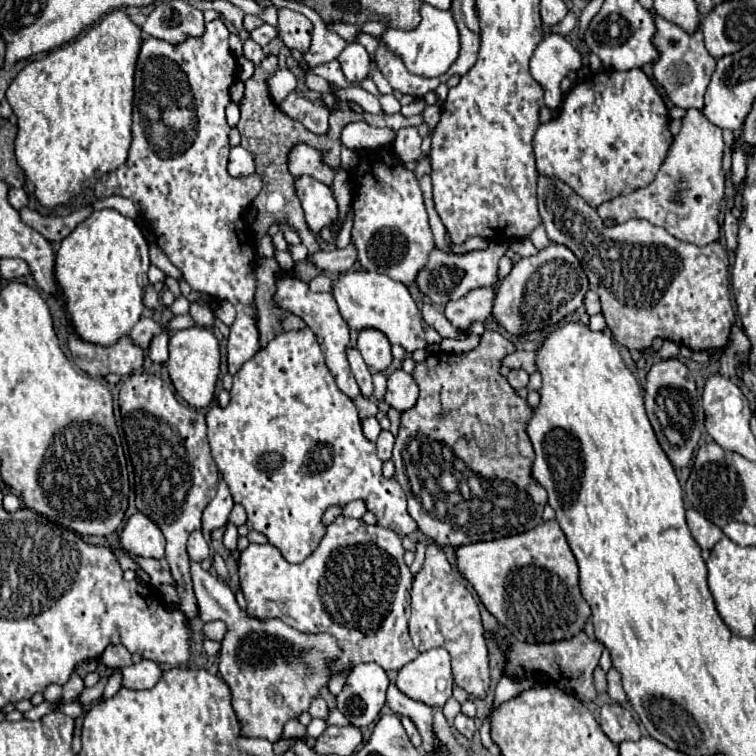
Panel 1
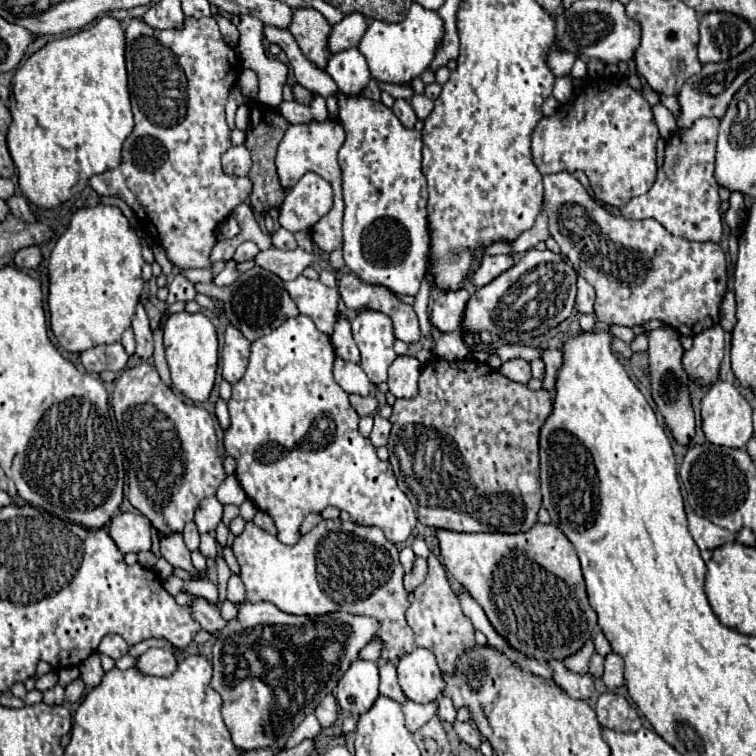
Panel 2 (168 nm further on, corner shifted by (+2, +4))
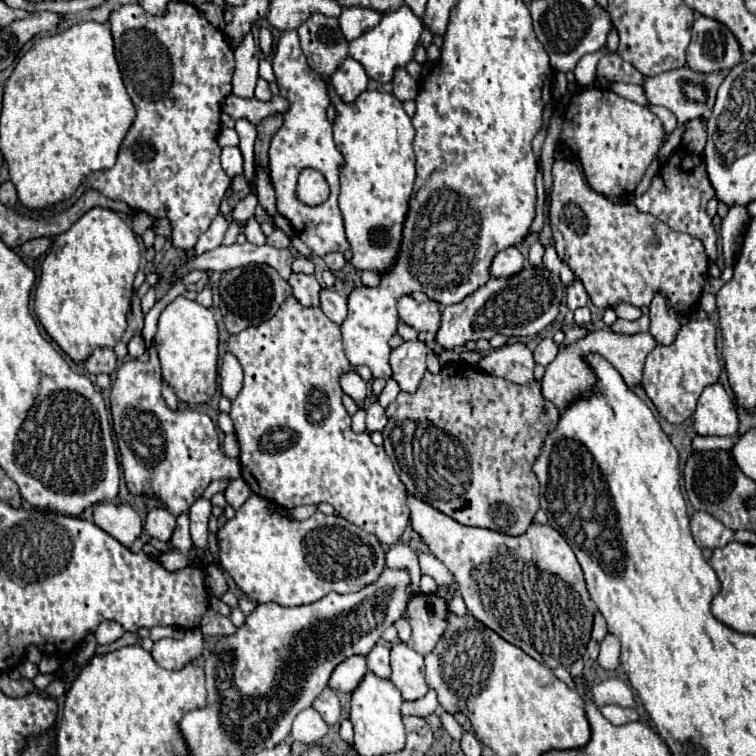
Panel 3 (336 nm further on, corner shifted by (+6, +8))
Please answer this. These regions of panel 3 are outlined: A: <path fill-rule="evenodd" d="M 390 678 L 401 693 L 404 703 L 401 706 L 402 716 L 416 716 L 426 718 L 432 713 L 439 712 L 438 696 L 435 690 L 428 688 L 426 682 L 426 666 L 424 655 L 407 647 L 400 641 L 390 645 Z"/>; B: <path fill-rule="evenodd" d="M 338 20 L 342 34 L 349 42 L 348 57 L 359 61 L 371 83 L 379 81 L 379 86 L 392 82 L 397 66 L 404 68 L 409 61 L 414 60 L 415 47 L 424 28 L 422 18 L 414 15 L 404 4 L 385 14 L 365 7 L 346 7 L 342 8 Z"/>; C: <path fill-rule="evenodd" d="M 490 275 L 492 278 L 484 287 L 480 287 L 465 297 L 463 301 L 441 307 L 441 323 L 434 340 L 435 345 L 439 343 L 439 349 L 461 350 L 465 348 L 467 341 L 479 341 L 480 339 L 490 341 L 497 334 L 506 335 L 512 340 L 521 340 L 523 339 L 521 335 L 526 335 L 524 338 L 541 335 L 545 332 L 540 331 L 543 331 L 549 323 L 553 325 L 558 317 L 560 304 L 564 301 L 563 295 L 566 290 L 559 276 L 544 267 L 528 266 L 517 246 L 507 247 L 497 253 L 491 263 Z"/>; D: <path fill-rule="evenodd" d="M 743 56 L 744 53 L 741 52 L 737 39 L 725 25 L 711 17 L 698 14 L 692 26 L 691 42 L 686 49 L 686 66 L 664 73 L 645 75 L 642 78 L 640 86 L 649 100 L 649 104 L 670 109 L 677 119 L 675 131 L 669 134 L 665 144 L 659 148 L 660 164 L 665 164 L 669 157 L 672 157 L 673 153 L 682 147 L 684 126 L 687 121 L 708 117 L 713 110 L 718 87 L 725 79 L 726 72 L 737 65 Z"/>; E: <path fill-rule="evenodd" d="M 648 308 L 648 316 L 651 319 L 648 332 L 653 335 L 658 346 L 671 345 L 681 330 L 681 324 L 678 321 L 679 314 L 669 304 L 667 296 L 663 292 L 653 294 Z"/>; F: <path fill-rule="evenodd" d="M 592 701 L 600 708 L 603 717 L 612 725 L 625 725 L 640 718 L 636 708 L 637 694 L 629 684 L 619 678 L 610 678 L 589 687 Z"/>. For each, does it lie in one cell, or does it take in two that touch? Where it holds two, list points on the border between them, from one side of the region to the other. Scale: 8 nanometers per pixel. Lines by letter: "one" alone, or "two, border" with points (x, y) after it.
A: two, border (428, 688), (426, 693), (419, 698), (404, 701)
B: two, border (383, 14), (374, 26), (349, 42)
C: two, border (527, 265), (511, 276), (492, 278)
D: two, border (686, 66), (694, 71), (703, 73), (725, 72)
E: one
F: two, border (600, 708), (604, 704), (618, 704), (635, 709)

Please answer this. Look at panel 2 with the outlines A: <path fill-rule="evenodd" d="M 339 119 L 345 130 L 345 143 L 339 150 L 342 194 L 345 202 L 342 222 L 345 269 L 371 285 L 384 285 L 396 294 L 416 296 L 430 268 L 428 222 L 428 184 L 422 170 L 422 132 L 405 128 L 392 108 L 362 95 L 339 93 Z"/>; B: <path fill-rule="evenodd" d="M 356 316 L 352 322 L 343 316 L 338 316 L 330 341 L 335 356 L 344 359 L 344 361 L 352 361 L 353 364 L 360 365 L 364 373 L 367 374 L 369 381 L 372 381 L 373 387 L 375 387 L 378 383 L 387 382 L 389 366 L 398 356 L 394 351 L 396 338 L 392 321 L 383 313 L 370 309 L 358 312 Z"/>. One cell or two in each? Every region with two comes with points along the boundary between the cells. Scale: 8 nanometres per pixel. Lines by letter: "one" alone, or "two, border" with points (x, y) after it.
A: one
B: two, border (350, 322), (349, 328), (352, 339), (360, 354), (360, 364)

